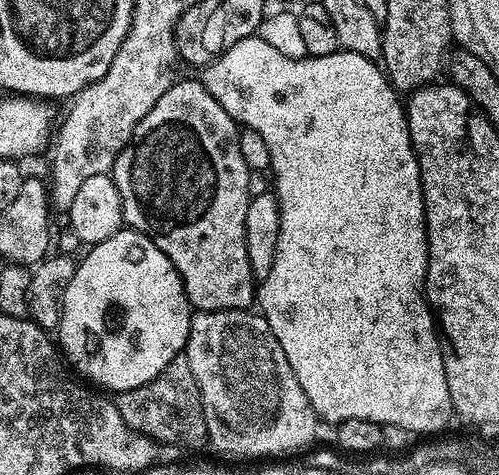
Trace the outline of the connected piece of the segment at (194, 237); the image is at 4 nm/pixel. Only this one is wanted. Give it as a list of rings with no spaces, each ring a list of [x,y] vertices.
[[[198,79],[192,81],[173,80],[172,86],[146,111],[146,115],[134,127],[134,135],[128,145],[118,155],[110,174],[112,182],[118,187],[118,195],[122,199],[122,211],[124,212],[124,225],[130,229],[137,229],[142,235],[146,235],[174,263],[178,275],[184,284],[184,290],[188,296],[188,304],[193,310],[205,313],[206,311],[222,311],[223,309],[247,309],[253,304],[254,298],[258,293],[258,282],[250,271],[250,254],[246,251],[246,207],[250,200],[248,193],[248,177],[250,170],[246,167],[246,159],[242,159],[242,147],[238,147],[240,129],[236,120],[220,106],[218,99],[210,95],[210,91]]]

